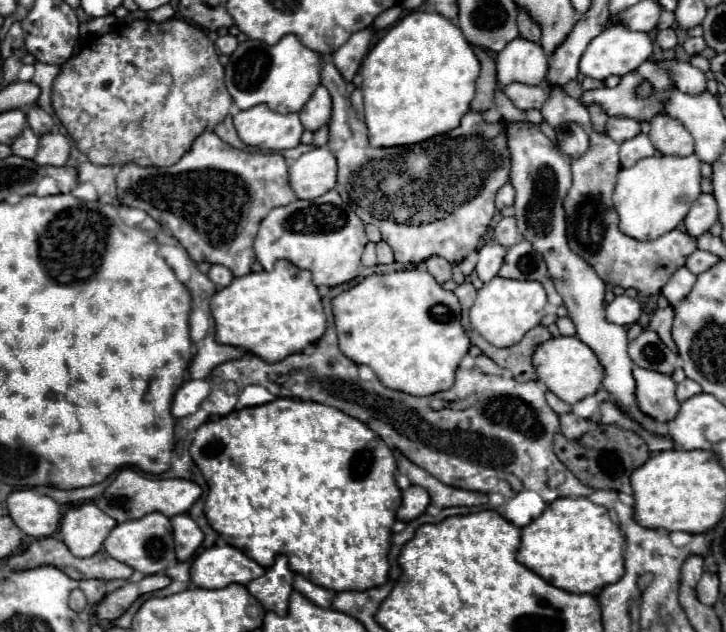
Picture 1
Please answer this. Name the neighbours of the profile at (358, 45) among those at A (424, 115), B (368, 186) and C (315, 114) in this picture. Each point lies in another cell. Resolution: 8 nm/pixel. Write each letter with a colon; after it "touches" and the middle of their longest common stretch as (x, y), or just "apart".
A: touches (364, 57)
B: touches (338, 71)
C: apart

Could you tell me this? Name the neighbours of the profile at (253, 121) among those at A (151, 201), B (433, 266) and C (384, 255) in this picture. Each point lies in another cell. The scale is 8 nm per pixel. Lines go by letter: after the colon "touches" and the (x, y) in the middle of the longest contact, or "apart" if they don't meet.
A: touches (266, 151)
B: apart
C: apart

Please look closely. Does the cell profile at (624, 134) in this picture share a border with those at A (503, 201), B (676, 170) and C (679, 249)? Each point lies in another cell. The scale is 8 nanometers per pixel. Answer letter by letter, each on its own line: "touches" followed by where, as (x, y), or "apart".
A: apart
B: apart
C: touches (611, 138)

